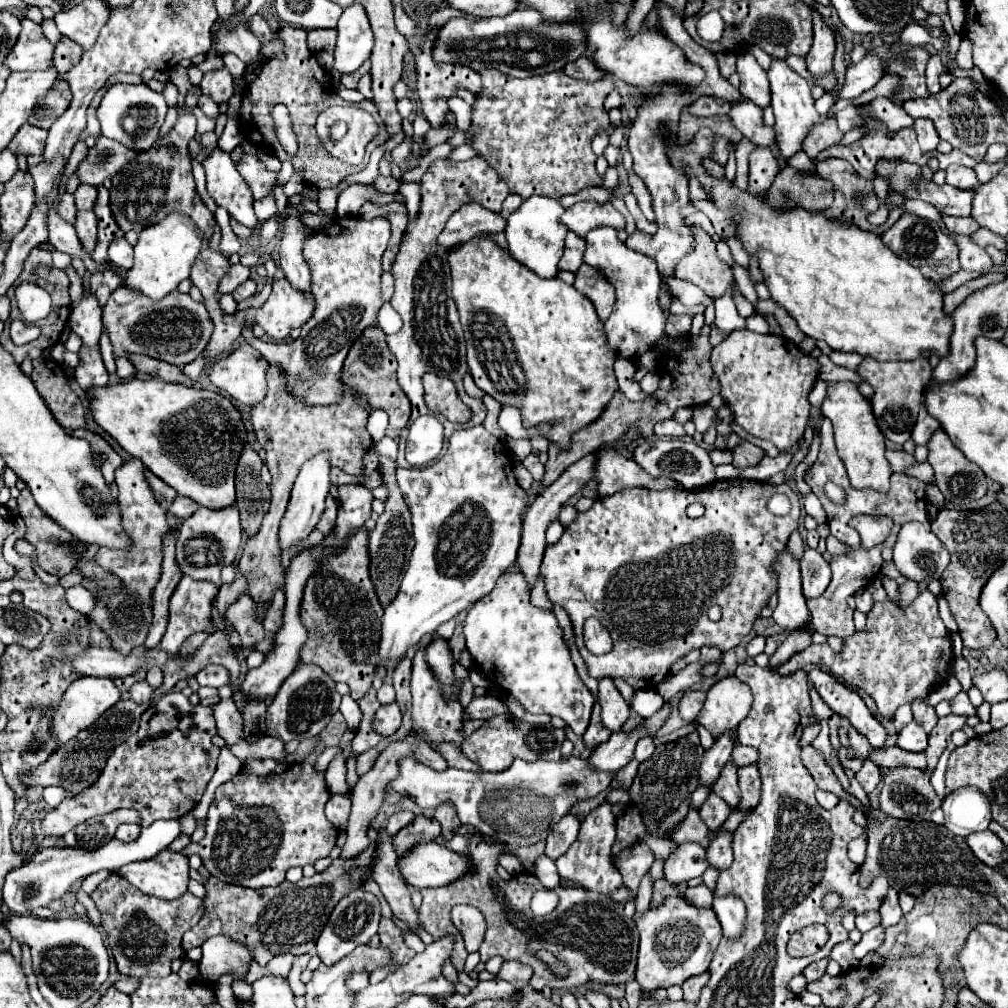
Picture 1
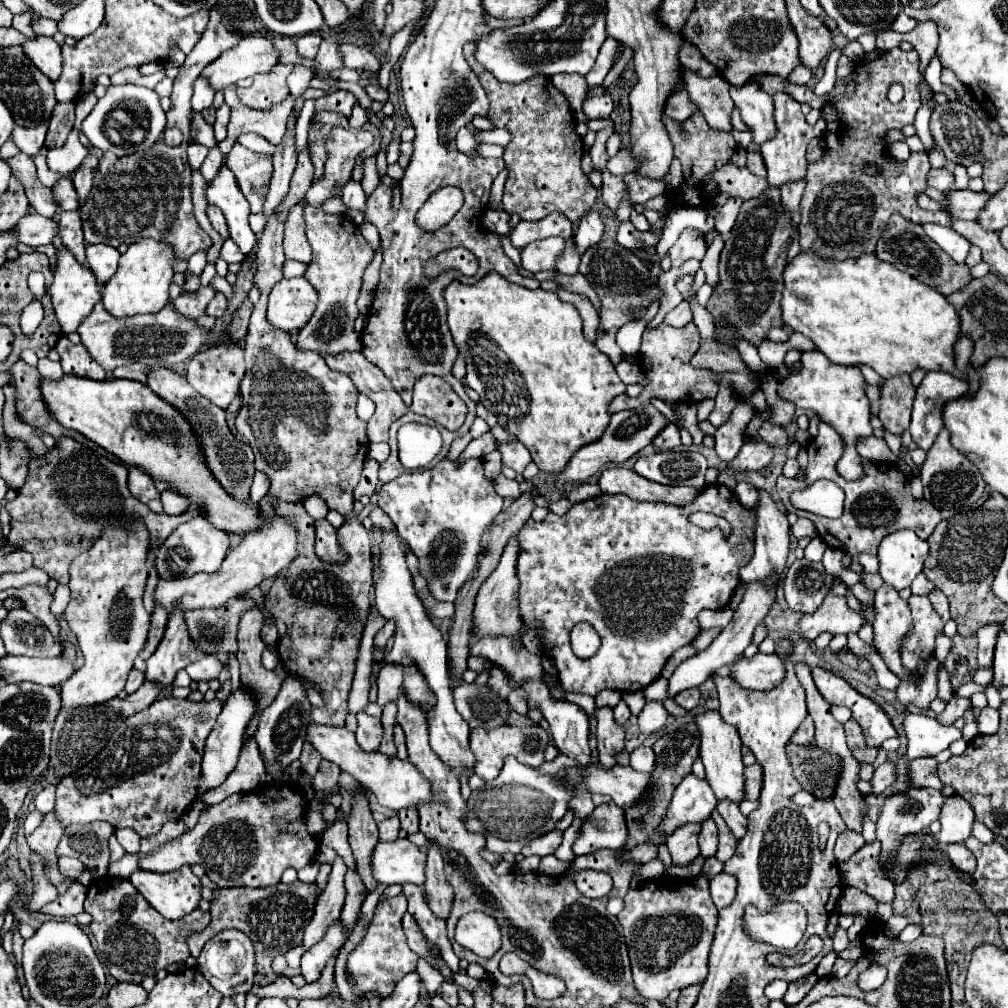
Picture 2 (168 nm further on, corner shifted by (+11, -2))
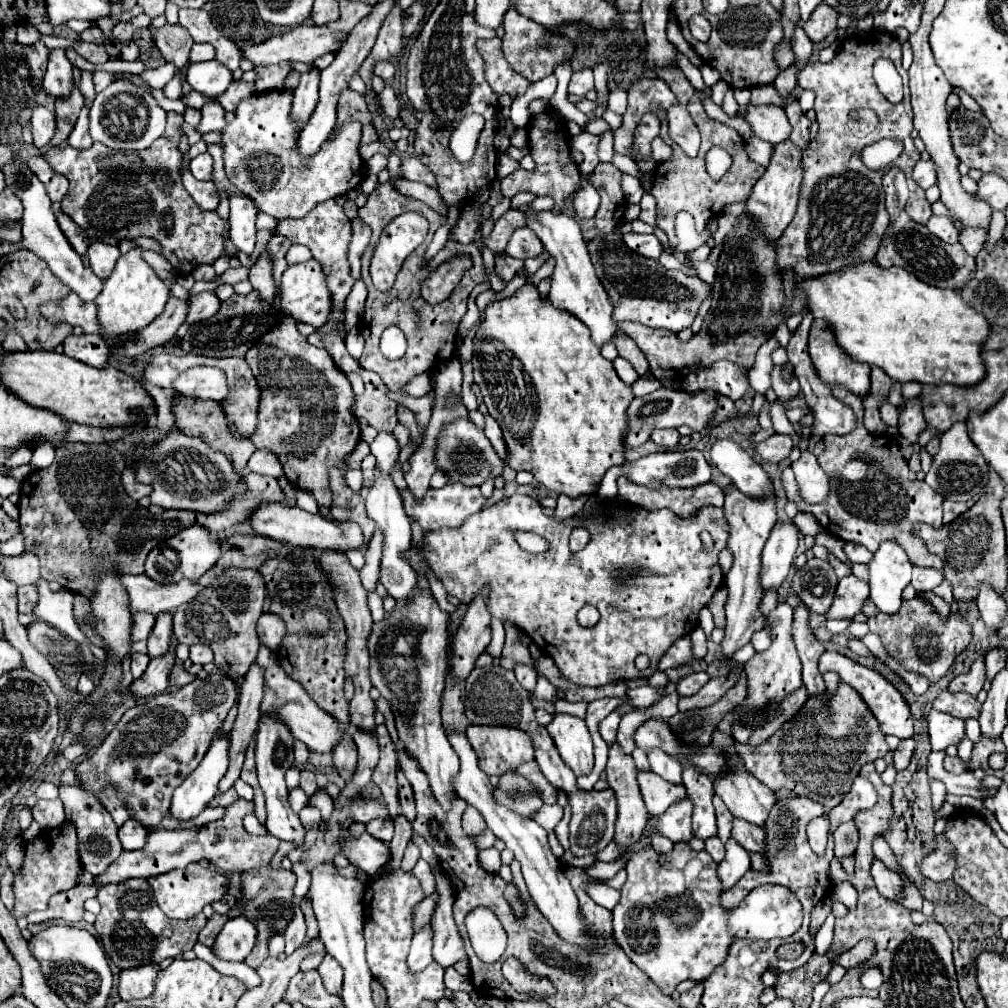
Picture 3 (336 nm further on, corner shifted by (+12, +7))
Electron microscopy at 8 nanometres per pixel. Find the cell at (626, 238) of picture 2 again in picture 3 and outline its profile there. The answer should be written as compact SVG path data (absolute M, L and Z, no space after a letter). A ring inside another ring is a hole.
M629 232L623 236L623 242L629 246L629 250L633 250L635 254L641 254L645 258L659 260L659 256L661 256L661 242L657 240L655 234Z

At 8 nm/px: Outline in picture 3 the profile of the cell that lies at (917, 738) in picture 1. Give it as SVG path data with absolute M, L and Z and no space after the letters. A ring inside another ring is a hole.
M931 710L927 722L929 722L929 740L933 750L945 750L951 744L957 746L965 736L965 722L961 718L953 718L951 714Z

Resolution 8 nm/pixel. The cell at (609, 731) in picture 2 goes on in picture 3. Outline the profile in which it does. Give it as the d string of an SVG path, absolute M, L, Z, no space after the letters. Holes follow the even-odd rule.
M613 744L609 748L609 760L607 760L607 782L609 788L615 792L617 796L617 824L615 824L615 842L619 846L621 856L625 852L629 852L629 846L639 842L639 838L645 832L645 822L647 822L647 808L643 804L641 792L639 792L639 784L637 784L637 768L633 764L633 758L627 756L619 744Z

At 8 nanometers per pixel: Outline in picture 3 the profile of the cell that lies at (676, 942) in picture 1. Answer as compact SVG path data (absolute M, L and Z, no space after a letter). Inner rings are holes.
M685 842L673 844L673 850L667 852L667 854L659 854L659 852L655 852L651 846L641 848L641 850L637 850L635 854L631 854L631 858L629 858L625 870L627 870L627 882L625 882L623 888L621 888L621 900L619 900L617 906L613 908L613 936L615 936L615 942L625 950L625 954L629 956L629 960L631 960L637 968L641 968L647 976L651 976L651 980L663 990L663 994L673 994L675 988L677 988L677 984L683 982L683 980L699 980L699 982L701 982L701 980L705 980L709 974L713 974L713 970L715 970L717 966L721 966L721 962L725 962L725 958L727 958L727 954L729 954L729 946L731 946L731 942L735 942L737 938L763 938L763 940L789 938L789 936L795 934L795 932L799 930L799 926L801 926L801 918L803 918L801 904L799 904L799 900L795 898L795 894L793 894L791 890L787 890L787 888L761 886L761 888L753 890L753 892L749 894L749 898L745 898L735 910L725 910L725 908L721 908L721 894L723 894L723 890L721 890L721 880L717 878L717 868L715 868L713 858L711 858L705 850L703 850L703 852L691 850Z

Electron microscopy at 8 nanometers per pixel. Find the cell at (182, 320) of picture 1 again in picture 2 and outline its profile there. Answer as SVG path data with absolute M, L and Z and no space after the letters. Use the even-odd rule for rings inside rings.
M98 301L94 305L94 311L78 327L78 333L88 353L94 359L98 359L102 369L108 373L120 365L130 365L130 363L144 363L150 367L172 369L192 359L192 355L198 353L200 347L206 345L208 341L208 329L198 327L194 319L182 319L182 315L174 311L172 301L168 301L166 307L158 313L134 315L126 319L114 319L114 315L104 311L102 301Z

